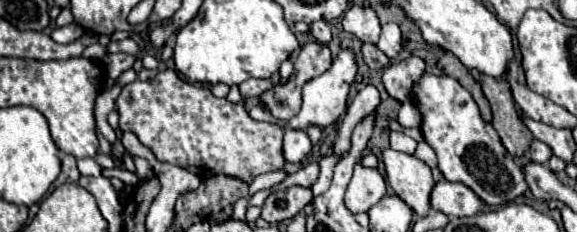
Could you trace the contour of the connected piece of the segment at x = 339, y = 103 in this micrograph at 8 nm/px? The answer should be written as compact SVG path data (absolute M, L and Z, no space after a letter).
M344 49L332 63L332 67L322 73L320 77L310 79L304 89L302 89L302 109L296 117L292 117L290 121L282 121L278 123L284 129L302 129L306 131L310 125L318 125L320 129L330 127L344 111L346 111L346 99L348 99L348 89L354 81L356 75L356 63L354 63L354 53L350 49Z

